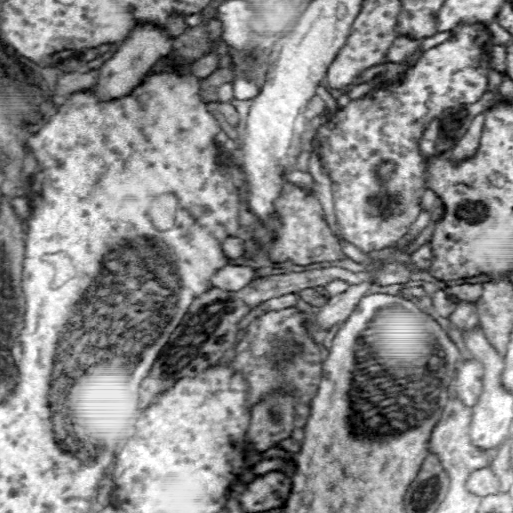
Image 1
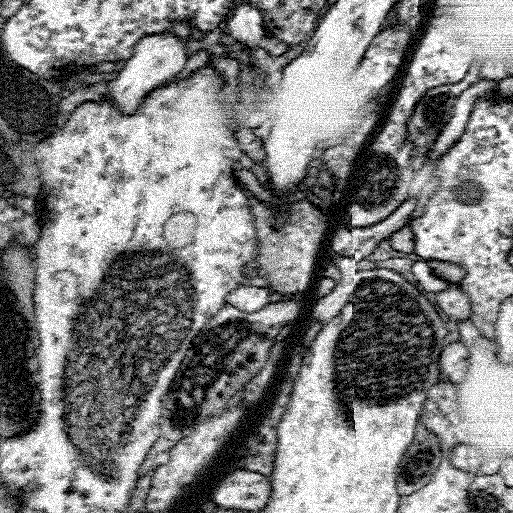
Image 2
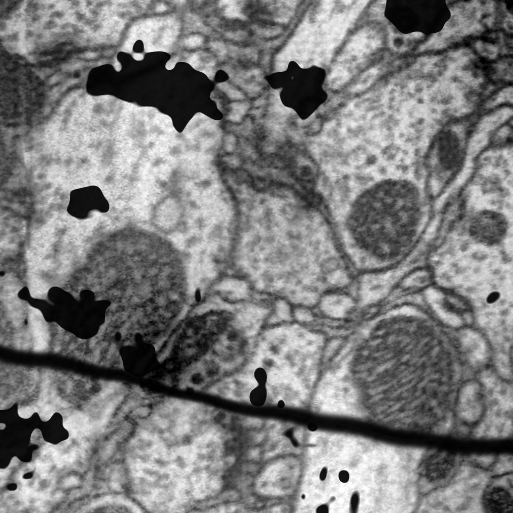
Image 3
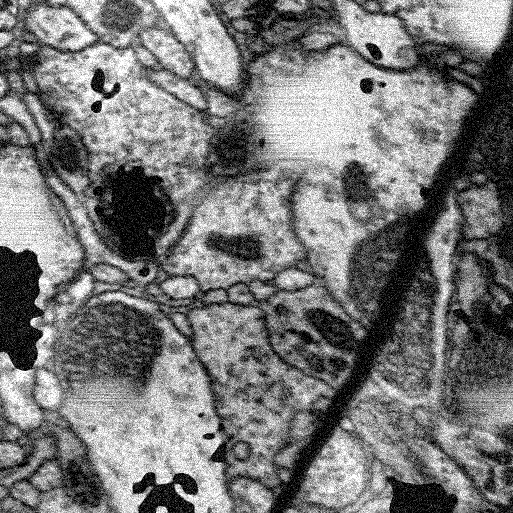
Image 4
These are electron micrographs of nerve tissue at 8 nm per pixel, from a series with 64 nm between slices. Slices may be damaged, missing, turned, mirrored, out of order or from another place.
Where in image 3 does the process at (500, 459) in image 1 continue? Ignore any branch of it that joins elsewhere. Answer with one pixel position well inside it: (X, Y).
(505, 463)

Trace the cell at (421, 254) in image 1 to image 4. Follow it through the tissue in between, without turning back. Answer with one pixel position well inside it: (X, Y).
(103, 273)

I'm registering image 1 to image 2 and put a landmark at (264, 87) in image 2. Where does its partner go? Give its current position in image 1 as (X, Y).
(251, 65)

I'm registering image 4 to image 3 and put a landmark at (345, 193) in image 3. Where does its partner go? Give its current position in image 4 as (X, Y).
(177, 184)

